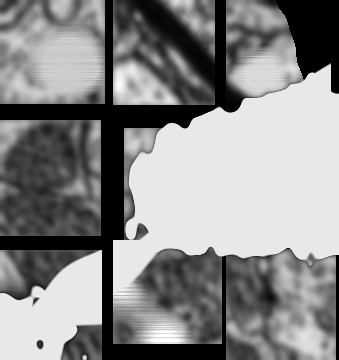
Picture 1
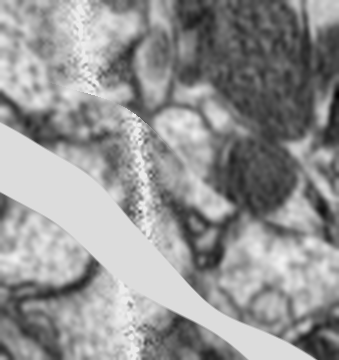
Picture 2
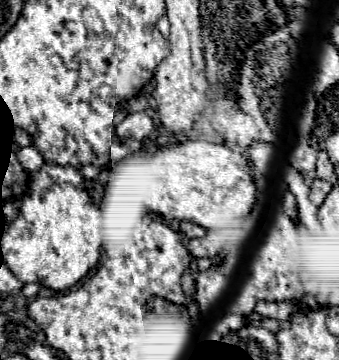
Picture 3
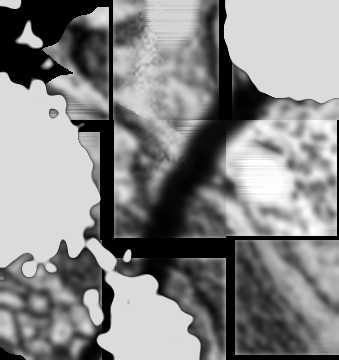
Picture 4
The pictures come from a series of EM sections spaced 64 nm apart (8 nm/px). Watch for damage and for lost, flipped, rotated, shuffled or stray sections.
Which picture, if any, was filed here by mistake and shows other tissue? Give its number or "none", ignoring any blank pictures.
none

